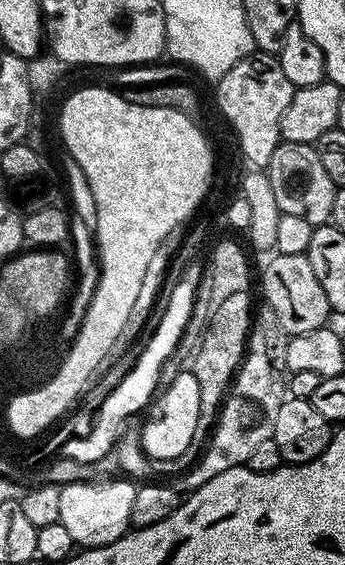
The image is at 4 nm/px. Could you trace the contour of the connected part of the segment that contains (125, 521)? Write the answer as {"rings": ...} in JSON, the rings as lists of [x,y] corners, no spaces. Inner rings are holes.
{"rings":[[[123,480],[108,481],[105,485],[66,484],[61,488],[62,511],[59,521],[64,524],[66,531],[70,531],[77,546],[109,545],[129,532],[132,525],[130,507],[134,507],[137,486],[131,480]]]}

